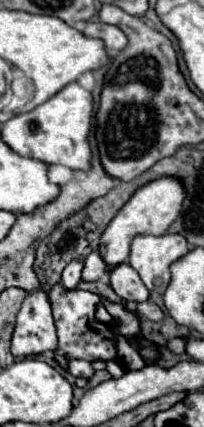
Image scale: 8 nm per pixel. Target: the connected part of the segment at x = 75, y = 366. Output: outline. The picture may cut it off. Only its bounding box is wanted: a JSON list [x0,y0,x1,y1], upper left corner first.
[69,360,95,378]

